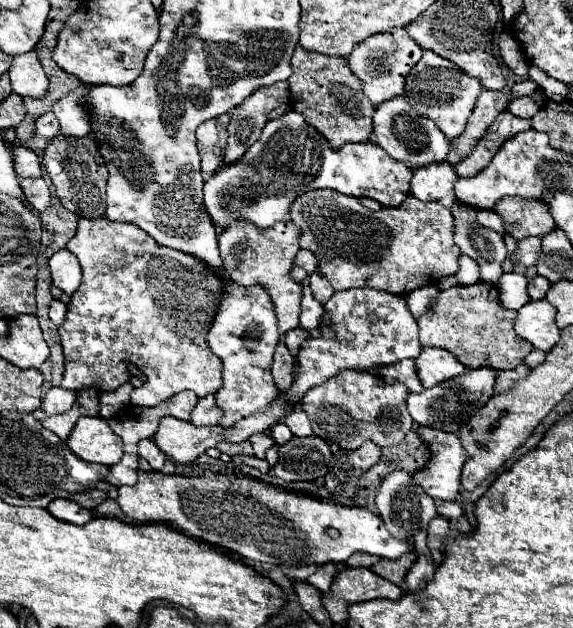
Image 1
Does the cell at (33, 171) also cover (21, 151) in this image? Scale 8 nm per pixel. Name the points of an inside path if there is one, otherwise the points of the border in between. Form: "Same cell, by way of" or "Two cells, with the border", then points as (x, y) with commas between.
Same cell, by way of (24, 163)

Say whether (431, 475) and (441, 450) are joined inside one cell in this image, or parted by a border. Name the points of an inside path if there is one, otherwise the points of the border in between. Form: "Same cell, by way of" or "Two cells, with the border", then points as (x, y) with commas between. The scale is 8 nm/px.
Same cell, by way of (442, 463)

